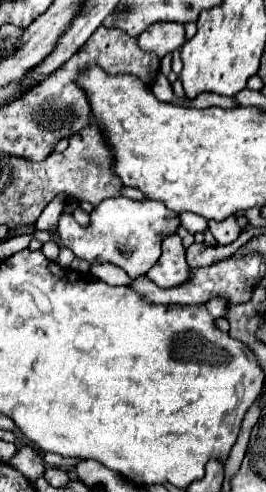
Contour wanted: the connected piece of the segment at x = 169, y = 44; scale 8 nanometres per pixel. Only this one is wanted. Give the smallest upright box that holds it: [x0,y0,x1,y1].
[138,23,184,59]

